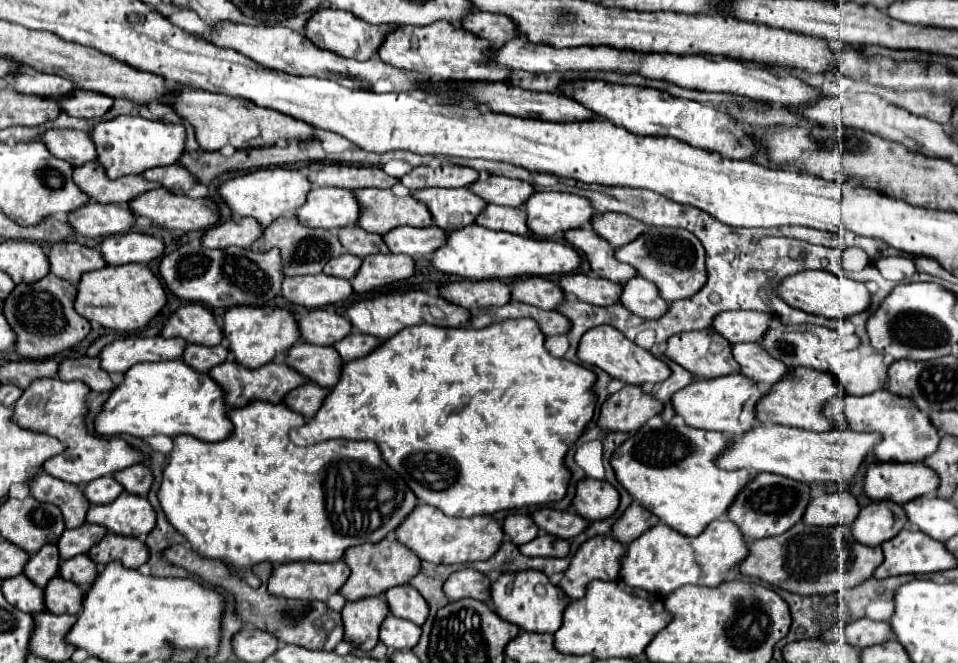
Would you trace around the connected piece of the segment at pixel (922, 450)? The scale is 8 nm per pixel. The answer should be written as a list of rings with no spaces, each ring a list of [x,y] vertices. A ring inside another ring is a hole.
[[[877,390],[869,396],[843,396],[843,412],[851,430],[881,432],[883,442],[875,446],[875,456],[881,462],[923,462],[931,456],[941,440],[939,430],[931,424],[929,416],[923,414],[911,398],[899,398],[889,390]]]

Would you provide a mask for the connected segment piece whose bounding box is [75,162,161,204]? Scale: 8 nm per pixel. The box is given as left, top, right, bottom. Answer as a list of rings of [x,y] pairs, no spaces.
[[[89,162],[87,166],[75,168],[75,184],[81,190],[87,190],[87,194],[101,204],[127,204],[139,194],[161,186],[159,182],[149,182],[143,176],[111,180],[99,162]]]

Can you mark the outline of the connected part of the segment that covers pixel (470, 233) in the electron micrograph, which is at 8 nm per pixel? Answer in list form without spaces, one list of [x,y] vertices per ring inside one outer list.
[[[479,224],[465,226],[463,230],[449,232],[447,246],[439,248],[433,258],[433,266],[441,272],[475,280],[513,280],[521,276],[565,276],[573,274],[581,266],[581,256],[569,244],[553,240],[539,240],[533,236],[517,236],[511,232],[497,232]]]

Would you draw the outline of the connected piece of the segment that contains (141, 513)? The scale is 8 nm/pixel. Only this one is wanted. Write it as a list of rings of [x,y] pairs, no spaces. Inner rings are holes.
[[[123,492],[111,504],[91,506],[87,522],[107,526],[121,536],[147,536],[157,524],[157,514],[147,498]]]

